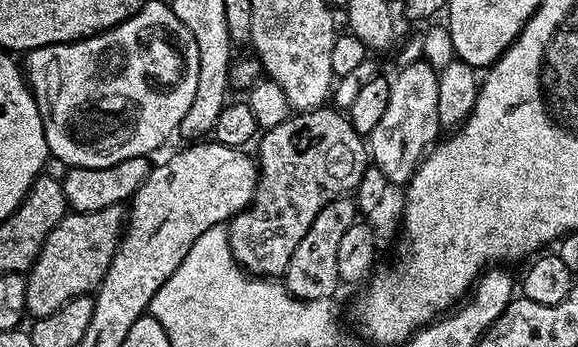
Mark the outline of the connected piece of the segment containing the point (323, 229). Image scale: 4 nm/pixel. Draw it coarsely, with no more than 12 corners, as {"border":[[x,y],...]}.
{"border":[[350,196],[318,211],[283,276],[296,299],[340,286],[337,250],[359,217]]}

